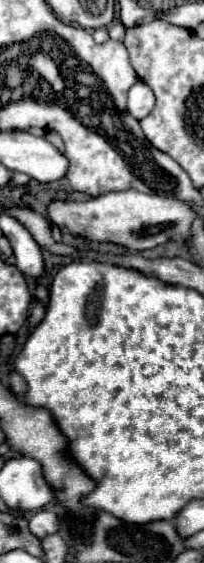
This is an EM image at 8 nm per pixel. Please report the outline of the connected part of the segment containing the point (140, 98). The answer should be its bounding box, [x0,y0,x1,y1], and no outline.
[127,81,155,119]

